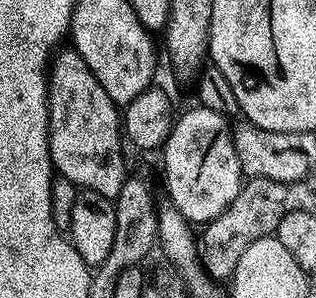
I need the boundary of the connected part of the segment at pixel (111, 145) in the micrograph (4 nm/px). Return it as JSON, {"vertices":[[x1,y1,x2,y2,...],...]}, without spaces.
{"vertices":[[74,49,67,50,61,50,51,60,48,76,48,148,52,166,77,188,115,201,126,178,122,115,82,56]]}

